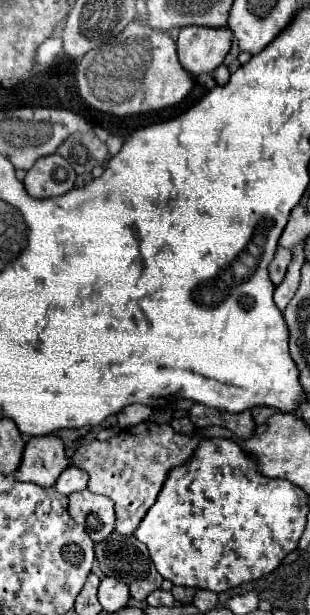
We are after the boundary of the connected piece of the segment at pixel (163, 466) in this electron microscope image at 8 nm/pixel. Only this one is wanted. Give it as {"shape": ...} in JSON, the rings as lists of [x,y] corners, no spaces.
{"shape":[[[146,421],[136,427],[122,429],[108,441],[94,439],[86,445],[80,445],[72,455],[72,465],[88,471],[88,489],[92,493],[102,493],[114,501],[116,533],[132,535],[144,519],[146,511],[154,505],[170,469],[188,463],[202,439],[204,437],[198,431],[182,435],[174,433],[170,425]]]}

